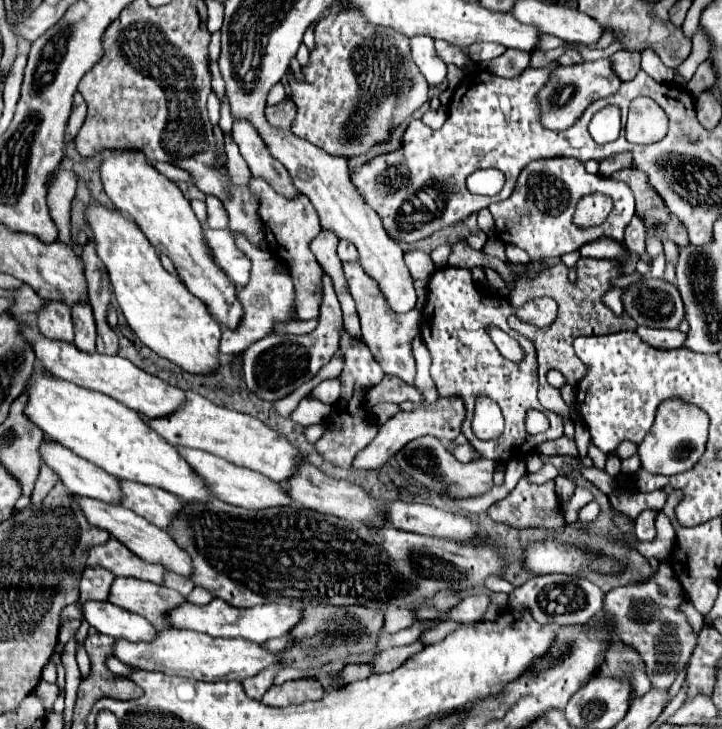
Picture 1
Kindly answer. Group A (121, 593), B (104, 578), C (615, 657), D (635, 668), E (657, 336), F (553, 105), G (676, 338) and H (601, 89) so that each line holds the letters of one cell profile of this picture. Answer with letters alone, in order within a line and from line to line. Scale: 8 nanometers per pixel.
A
B
C D
E G
F H

